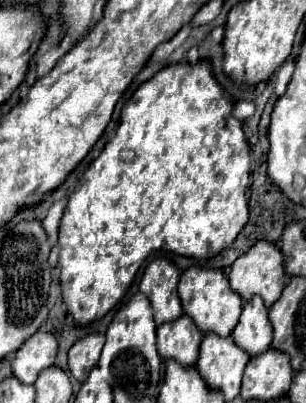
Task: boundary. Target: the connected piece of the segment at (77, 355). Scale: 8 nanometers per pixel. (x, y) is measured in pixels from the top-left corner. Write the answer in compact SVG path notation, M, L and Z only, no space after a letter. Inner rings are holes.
M90 333L90 335L78 339L70 347L70 351L68 351L68 367L70 367L70 373L80 383L88 377L90 369L98 363L102 345L104 345L104 335L102 333Z

